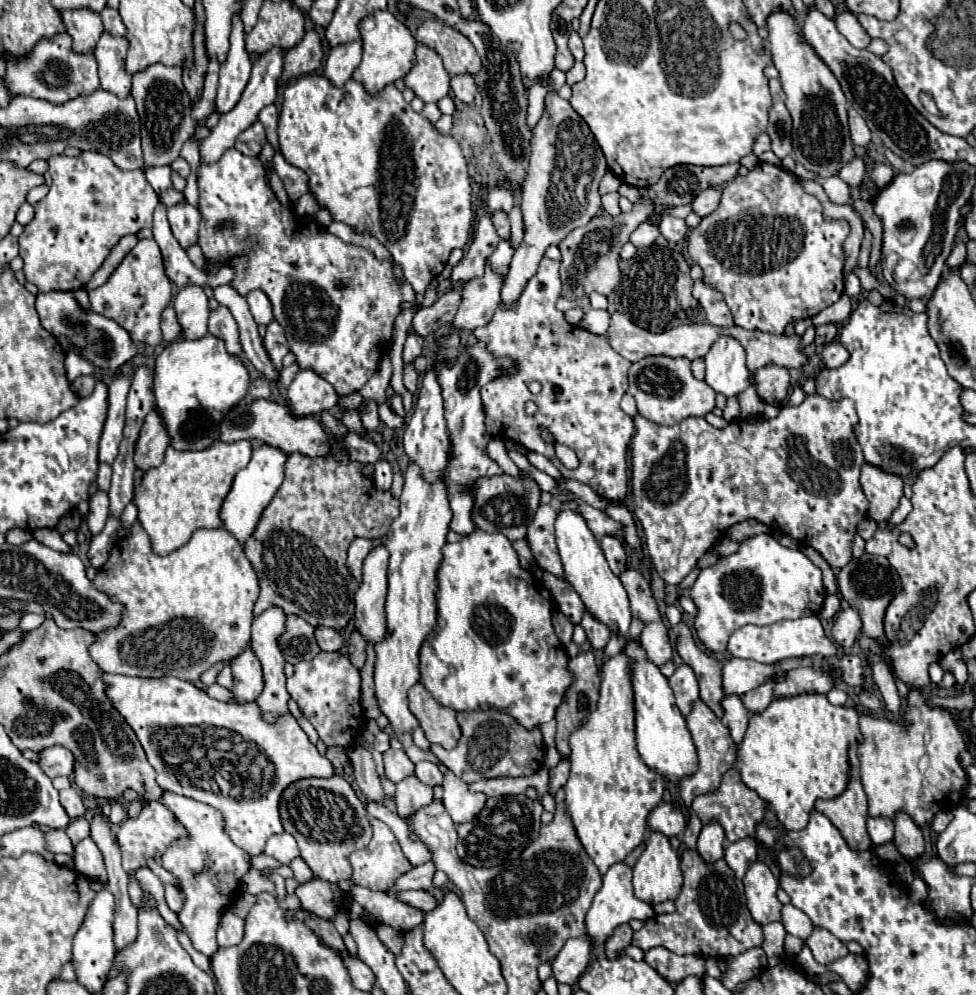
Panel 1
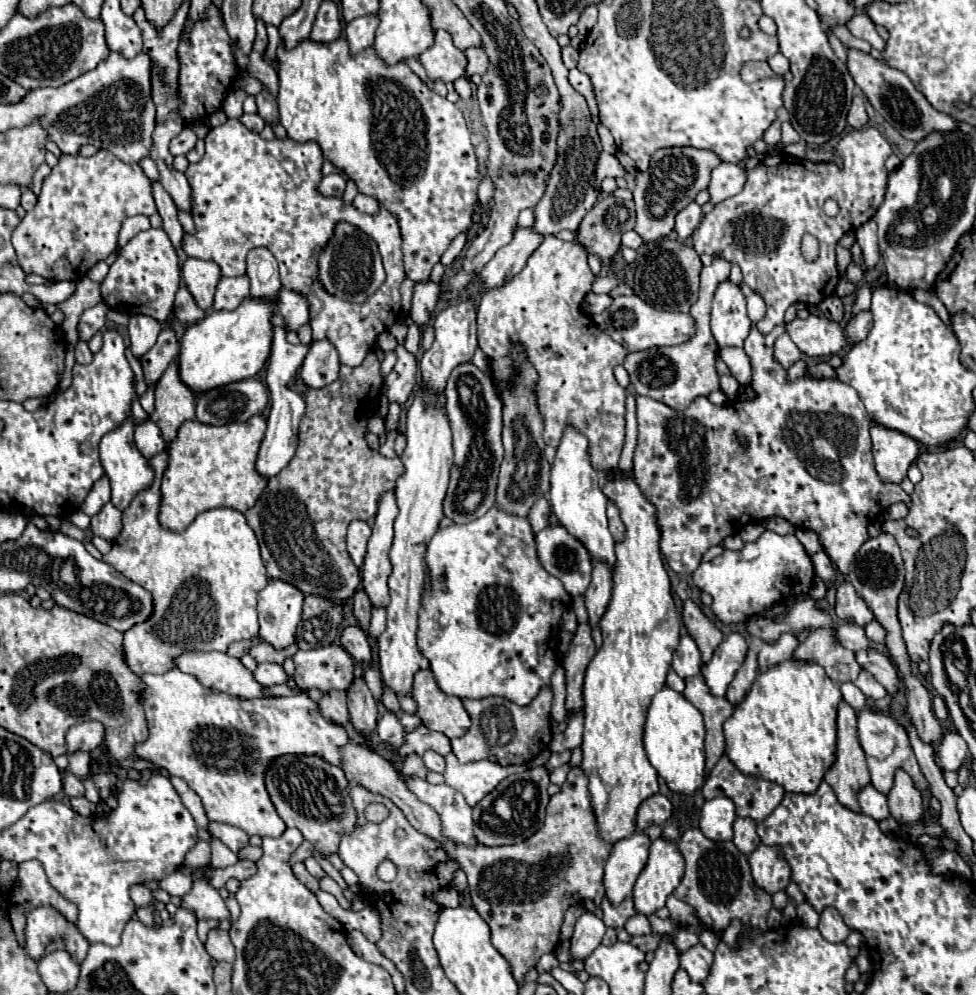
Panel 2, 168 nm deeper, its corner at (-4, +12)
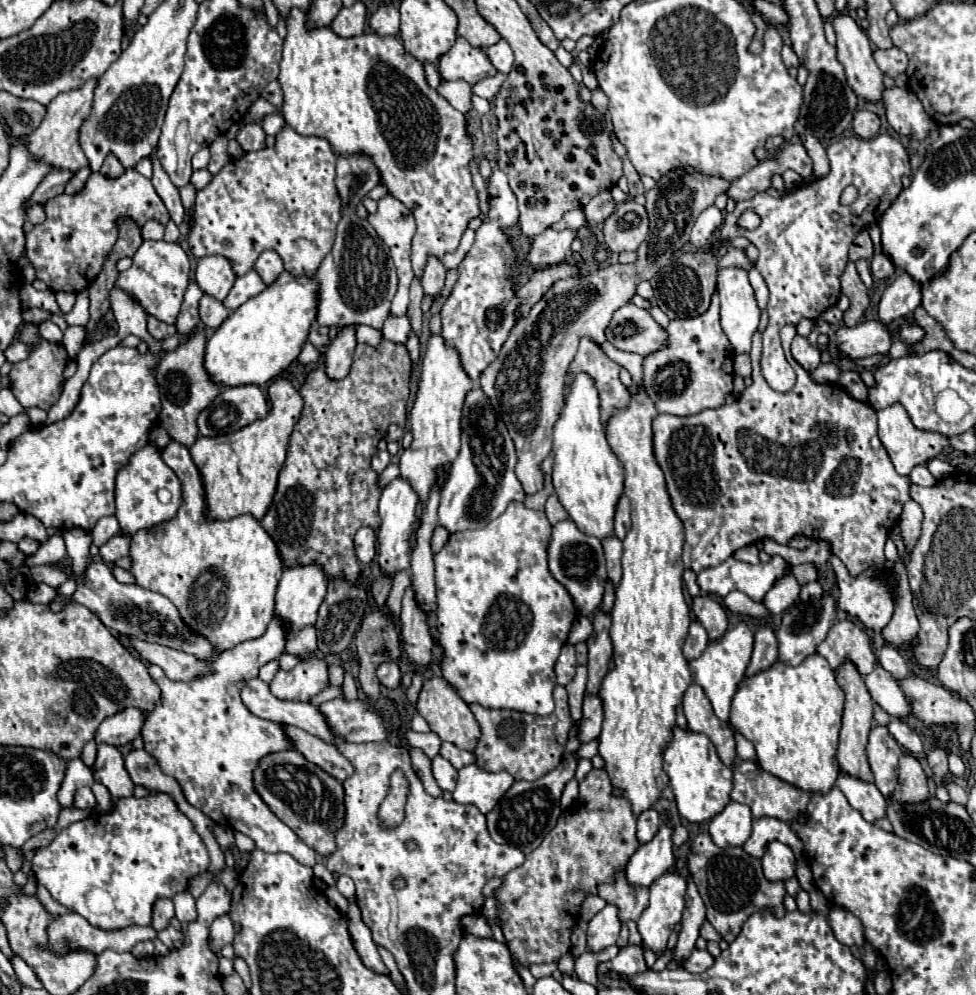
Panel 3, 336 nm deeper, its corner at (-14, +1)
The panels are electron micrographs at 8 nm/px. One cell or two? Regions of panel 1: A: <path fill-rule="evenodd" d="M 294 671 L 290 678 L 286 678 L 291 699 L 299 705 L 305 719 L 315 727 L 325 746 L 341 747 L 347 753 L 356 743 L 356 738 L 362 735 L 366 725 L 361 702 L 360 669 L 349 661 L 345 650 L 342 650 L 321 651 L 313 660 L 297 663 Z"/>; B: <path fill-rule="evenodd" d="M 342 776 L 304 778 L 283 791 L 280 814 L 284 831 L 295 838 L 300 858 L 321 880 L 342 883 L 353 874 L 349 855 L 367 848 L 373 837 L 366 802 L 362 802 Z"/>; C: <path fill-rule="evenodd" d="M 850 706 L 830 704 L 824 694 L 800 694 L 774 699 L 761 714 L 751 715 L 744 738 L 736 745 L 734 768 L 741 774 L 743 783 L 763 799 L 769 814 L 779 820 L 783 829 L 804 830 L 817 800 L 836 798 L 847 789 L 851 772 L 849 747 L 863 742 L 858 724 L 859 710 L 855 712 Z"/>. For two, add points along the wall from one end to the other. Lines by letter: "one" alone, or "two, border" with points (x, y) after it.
A: one
B: one
C: one

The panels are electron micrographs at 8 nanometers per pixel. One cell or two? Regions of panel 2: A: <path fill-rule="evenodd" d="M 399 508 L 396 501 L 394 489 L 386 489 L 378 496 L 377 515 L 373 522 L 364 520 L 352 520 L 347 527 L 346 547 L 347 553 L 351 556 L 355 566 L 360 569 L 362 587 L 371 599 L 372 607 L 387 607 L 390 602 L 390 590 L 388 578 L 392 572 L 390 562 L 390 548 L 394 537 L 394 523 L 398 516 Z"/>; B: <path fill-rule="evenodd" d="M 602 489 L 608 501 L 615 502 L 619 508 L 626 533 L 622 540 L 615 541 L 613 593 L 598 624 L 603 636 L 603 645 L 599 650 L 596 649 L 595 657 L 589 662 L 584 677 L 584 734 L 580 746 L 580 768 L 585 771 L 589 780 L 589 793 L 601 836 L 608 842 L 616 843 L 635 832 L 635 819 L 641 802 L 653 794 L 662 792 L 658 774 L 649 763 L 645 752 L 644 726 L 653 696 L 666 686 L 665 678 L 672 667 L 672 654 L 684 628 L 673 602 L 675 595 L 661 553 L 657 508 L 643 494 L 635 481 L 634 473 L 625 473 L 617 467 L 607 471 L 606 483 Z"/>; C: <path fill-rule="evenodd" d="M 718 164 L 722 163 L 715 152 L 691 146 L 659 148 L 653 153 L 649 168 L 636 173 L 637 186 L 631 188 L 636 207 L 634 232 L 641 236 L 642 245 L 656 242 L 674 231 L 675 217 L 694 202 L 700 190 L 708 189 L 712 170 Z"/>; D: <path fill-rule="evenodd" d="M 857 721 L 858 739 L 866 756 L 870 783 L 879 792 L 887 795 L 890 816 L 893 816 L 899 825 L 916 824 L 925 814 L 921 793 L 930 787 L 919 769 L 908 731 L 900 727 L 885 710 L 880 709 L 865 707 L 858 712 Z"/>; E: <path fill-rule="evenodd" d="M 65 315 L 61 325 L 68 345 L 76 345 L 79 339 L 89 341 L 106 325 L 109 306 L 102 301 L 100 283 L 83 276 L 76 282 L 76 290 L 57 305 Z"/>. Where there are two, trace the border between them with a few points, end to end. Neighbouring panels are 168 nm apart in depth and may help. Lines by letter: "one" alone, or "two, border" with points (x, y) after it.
A: two, border (371, 522), (371, 533), (367, 541), (362, 564), (359, 568)
B: one
C: one
D: two, border (921, 792), (910, 777), (901, 768), (898, 768), (893, 774), (892, 786), (887, 794)
E: two, border (101, 301), (89, 307), (78, 319), (77, 333), (80, 338)

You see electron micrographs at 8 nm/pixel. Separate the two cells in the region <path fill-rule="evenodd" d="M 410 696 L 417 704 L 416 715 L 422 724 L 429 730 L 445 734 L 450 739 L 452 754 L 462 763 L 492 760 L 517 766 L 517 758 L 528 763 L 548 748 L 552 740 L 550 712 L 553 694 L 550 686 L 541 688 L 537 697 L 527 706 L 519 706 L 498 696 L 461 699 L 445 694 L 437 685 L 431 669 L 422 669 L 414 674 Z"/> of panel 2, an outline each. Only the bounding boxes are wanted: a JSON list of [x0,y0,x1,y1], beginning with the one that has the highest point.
[[410,669,472,739],[450,686,553,766]]

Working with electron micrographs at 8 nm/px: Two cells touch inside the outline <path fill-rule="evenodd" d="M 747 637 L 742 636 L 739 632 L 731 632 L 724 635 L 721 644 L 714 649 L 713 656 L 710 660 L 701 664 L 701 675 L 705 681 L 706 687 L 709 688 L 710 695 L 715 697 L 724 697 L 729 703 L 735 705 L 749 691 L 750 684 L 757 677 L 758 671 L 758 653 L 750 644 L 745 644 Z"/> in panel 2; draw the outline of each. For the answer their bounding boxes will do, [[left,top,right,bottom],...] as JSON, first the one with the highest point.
[[700,632,750,696],[724,647,758,705]]

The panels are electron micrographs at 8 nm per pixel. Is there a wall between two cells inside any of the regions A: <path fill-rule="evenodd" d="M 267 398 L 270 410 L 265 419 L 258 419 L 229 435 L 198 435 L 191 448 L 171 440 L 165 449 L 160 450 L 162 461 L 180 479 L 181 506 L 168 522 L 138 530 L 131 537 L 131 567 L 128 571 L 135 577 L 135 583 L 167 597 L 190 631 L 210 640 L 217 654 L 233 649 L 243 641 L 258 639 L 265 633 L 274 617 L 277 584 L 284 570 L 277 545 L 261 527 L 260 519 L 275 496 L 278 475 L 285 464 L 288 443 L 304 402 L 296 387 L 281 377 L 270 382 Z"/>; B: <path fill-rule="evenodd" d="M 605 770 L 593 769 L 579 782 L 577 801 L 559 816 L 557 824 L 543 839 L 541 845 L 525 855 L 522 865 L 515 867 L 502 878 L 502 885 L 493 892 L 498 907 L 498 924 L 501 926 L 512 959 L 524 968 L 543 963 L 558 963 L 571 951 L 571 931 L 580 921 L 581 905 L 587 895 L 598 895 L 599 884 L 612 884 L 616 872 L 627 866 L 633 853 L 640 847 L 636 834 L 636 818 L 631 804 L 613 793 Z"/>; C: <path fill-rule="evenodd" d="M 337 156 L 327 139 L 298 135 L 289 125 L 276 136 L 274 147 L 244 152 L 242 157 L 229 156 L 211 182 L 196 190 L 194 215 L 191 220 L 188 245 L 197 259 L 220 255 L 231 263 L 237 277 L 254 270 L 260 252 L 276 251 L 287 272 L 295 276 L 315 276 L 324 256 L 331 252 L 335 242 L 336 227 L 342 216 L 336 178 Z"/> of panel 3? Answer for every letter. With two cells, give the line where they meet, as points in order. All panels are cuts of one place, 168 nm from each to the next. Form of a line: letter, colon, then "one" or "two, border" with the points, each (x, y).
A: two, border (189, 448), (190, 459), (201, 479), (203, 516), (212, 521), (249, 513), (259, 520)
B: one
C: one

